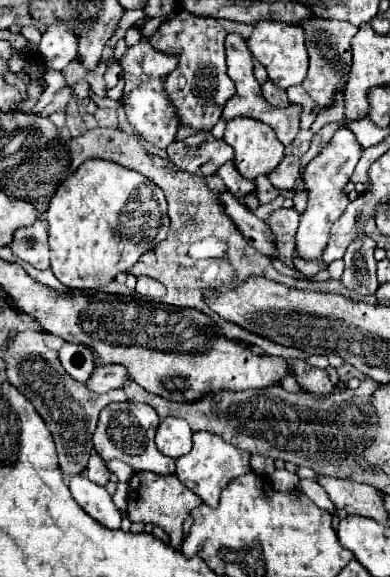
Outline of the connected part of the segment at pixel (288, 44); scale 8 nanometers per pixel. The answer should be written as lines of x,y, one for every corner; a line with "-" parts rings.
260,21
254,25
254,31
246,43
248,43
252,55
266,67
268,77
276,85
280,85
282,89
288,89
292,85
300,85
304,81
306,71
308,71
308,51
306,51
304,29
300,25

